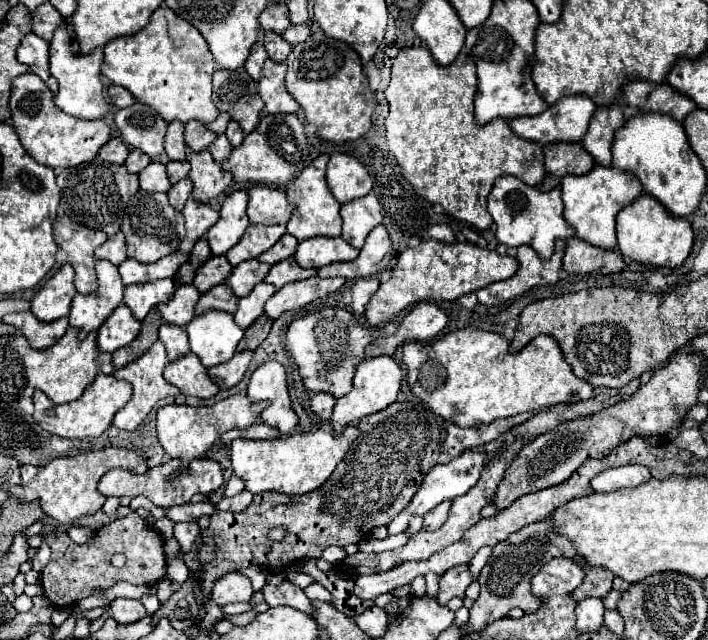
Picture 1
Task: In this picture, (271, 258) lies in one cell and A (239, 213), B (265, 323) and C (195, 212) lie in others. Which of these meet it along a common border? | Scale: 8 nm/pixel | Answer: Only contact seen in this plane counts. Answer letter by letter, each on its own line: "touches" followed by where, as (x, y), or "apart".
A: apart
B: apart
C: apart

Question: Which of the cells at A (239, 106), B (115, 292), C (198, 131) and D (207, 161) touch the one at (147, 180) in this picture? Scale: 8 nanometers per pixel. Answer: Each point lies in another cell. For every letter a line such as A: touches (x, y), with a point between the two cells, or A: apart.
A: apart
B: apart
C: apart
D: apart

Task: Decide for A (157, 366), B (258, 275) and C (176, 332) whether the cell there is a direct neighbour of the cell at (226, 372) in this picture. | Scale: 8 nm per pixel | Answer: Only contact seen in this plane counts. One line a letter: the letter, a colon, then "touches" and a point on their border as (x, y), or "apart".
A: apart
B: apart
C: apart

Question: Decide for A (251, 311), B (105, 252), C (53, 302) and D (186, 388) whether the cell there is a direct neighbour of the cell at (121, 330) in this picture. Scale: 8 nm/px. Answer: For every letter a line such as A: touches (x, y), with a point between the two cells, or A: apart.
A: apart
B: apart
C: apart
D: apart

